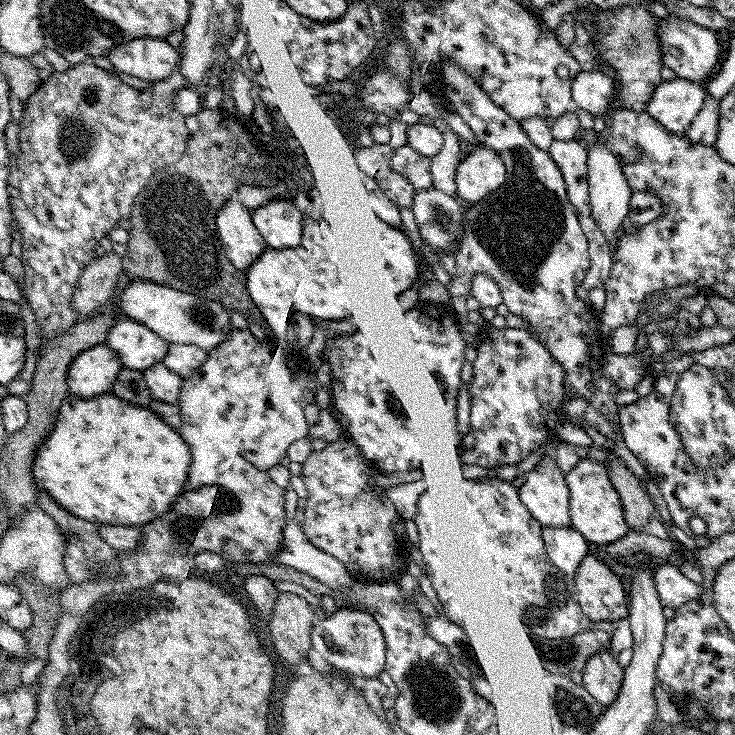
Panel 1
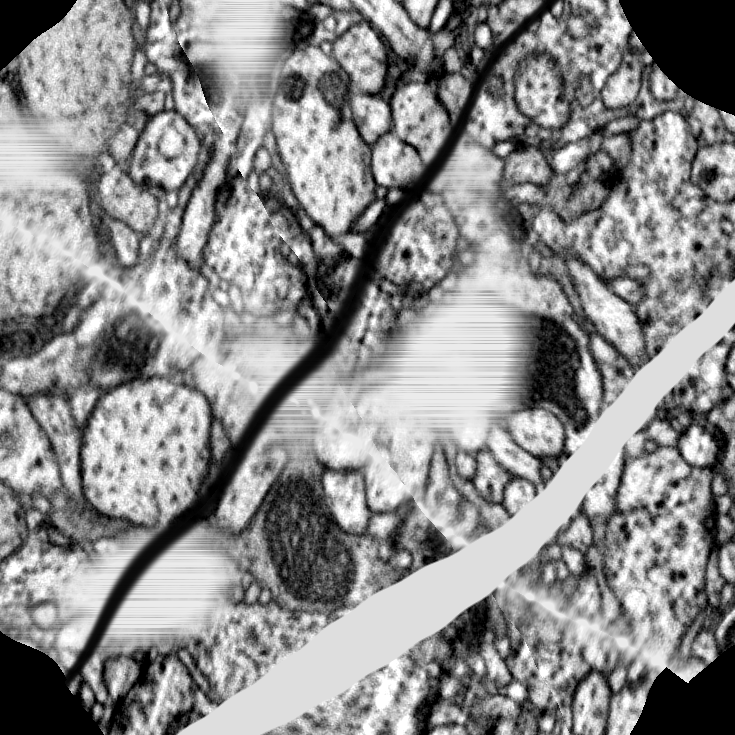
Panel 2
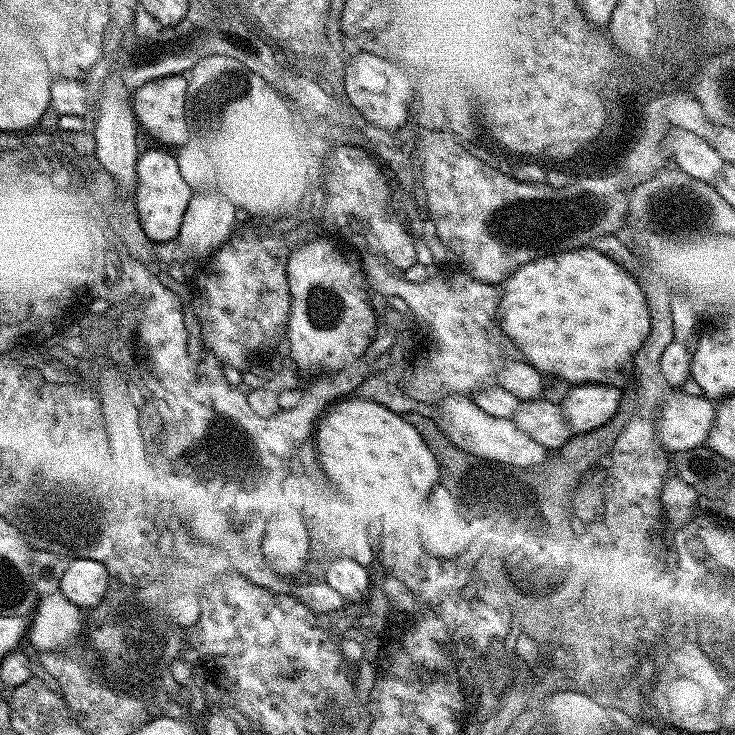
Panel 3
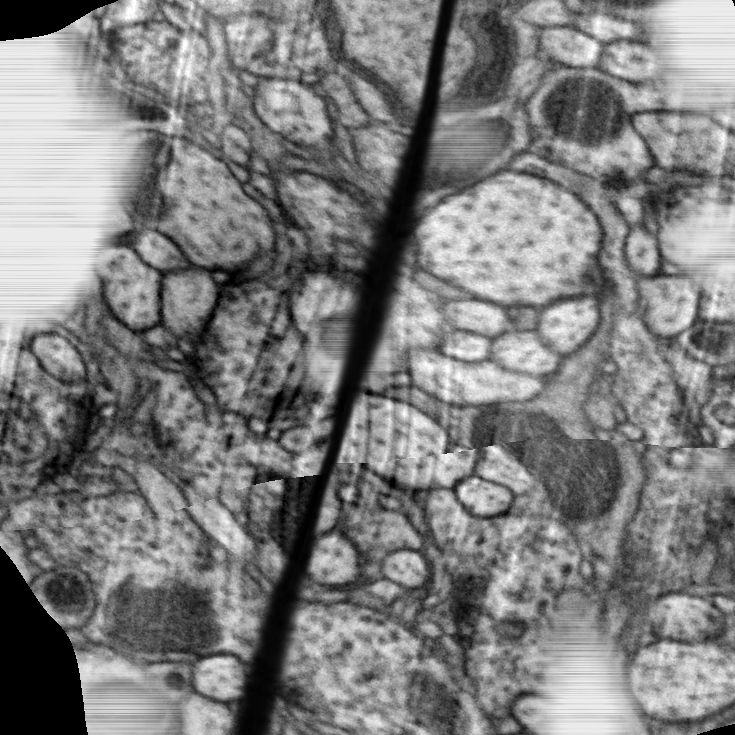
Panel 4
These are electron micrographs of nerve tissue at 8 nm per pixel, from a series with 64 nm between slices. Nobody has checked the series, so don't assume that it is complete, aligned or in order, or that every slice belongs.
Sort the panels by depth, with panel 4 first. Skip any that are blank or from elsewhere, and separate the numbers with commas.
4, 3, 2, 1

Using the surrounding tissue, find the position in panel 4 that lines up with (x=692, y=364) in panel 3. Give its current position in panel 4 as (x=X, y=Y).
(x=659, y=247)

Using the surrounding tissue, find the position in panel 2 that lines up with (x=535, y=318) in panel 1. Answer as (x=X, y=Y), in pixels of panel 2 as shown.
(x=468, y=270)

